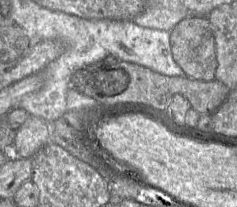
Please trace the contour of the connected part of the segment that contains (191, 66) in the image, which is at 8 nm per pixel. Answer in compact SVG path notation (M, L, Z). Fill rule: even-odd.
M189 16L178 22L170 31L170 47L174 61L188 78L215 79L215 38L207 17Z

